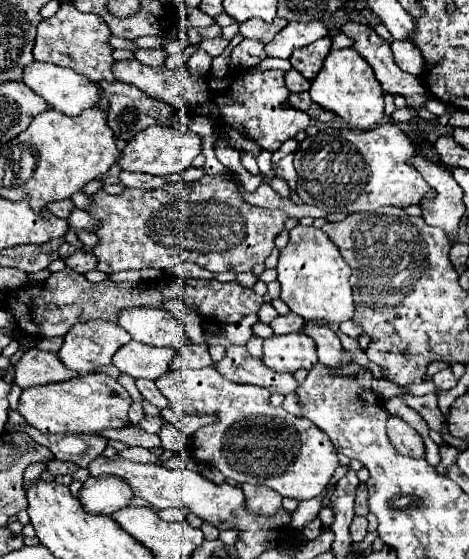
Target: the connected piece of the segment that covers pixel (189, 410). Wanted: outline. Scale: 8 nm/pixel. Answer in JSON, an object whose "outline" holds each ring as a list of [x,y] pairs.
{"outline":[[[213,366],[201,368],[201,370],[169,370],[161,378],[155,380],[155,386],[159,392],[167,398],[169,408],[183,414],[199,414],[217,412],[219,420],[215,424],[203,426],[193,434],[193,454],[197,460],[215,466],[221,470],[221,474],[227,480],[233,480],[237,484],[249,482],[249,484],[265,484],[279,492],[281,496],[295,498],[295,500],[307,500],[313,496],[319,496],[327,482],[331,480],[335,468],[339,466],[337,452],[333,442],[327,438],[323,430],[317,430],[313,422],[305,418],[297,418],[283,408],[275,408],[269,402],[269,390],[249,386],[249,384],[237,384],[227,378],[223,378]]]}

